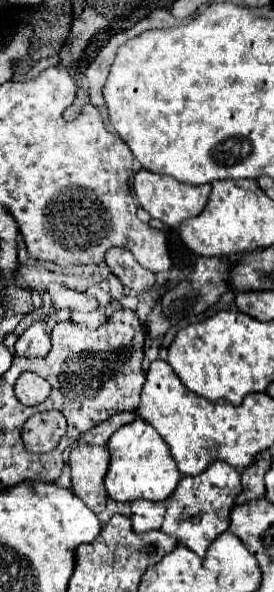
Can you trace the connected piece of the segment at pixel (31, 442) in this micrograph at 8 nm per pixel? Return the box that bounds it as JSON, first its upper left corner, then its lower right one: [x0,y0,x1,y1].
[22,412,66,452]

